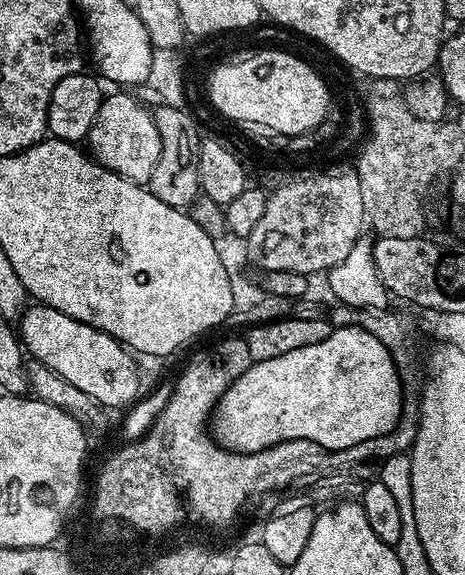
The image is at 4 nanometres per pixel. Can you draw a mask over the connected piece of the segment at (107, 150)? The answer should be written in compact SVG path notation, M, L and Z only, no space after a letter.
M116 93L120 94L112 94L109 98L107 95L101 101L98 116L94 116L94 124L88 133L86 146L91 157L101 166L117 172L126 171L130 181L146 184L150 176L154 176L154 164L158 164L158 156L162 152L162 140L152 118L152 110L140 106L139 100L132 95L135 93Z

